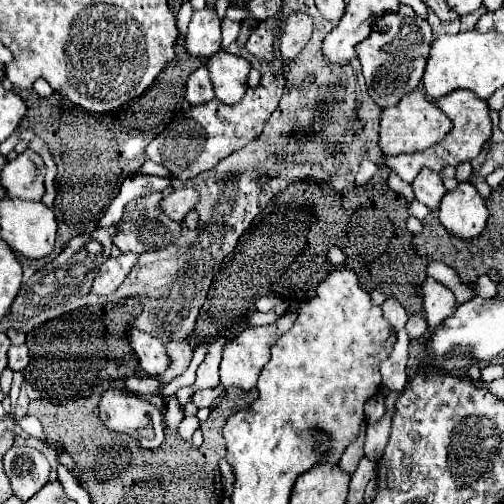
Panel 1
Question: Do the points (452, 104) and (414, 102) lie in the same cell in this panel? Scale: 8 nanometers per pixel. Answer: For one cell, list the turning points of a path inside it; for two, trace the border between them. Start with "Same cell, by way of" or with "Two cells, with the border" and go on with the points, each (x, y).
Two cells, with the border (384, 156), (396, 157), (423, 152), (434, 144), (439, 144), (453, 128), (452, 119), (449, 119), (449, 116), (441, 111), (439, 104)

